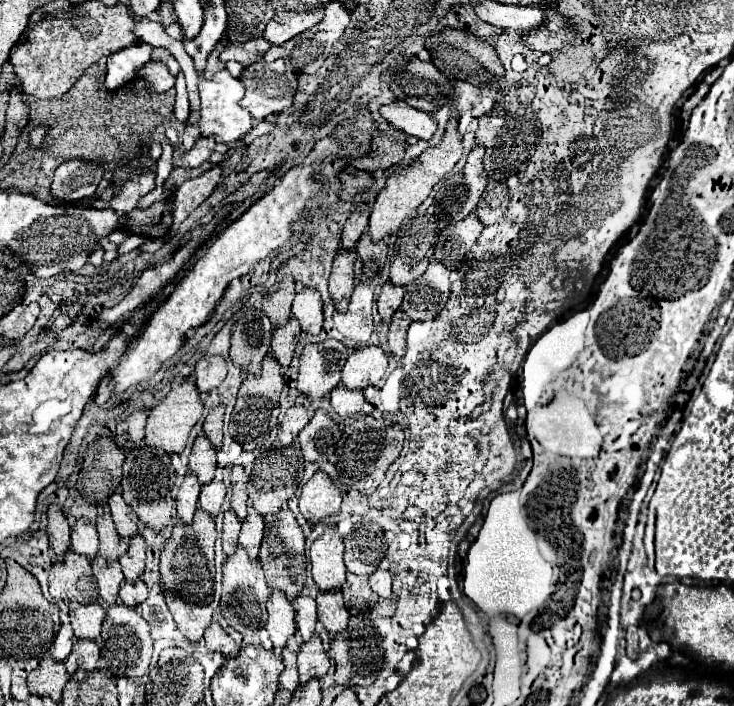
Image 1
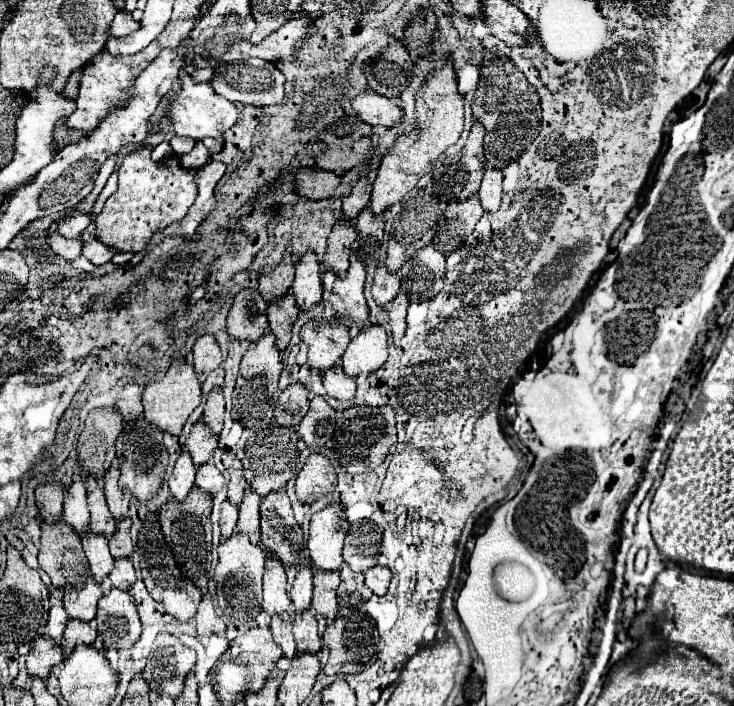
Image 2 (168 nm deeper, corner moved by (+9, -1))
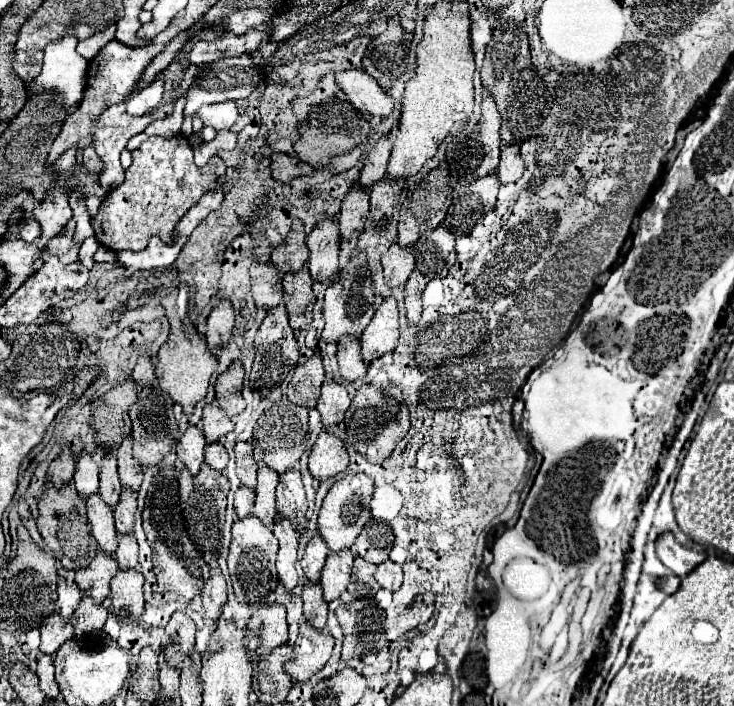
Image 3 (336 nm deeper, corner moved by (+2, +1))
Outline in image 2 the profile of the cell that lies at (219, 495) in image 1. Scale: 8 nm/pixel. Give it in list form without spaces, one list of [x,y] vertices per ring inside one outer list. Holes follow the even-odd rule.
[[[206,462],[204,466],[198,468],[198,472],[196,472],[196,482],[194,482],[194,484],[196,484],[196,488],[204,490],[206,494],[216,496],[218,490],[224,486],[224,478],[222,478],[220,470],[218,470],[212,462]]]

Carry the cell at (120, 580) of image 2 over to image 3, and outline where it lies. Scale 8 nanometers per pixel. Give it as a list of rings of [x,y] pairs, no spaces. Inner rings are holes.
[[[117,534],[119,546],[115,558],[119,568],[135,568],[137,566],[137,540],[133,534]]]

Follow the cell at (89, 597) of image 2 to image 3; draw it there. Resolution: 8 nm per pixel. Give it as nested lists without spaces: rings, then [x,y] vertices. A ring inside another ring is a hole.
[[[97,550],[95,558],[87,568],[79,568],[75,582],[83,592],[89,592],[93,600],[105,600],[109,596],[109,582],[113,578],[113,572],[119,570],[117,560],[111,558],[113,554]]]

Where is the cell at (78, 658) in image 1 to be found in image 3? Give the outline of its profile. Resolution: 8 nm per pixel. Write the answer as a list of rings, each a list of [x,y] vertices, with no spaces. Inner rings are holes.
[[[83,596],[77,612],[71,616],[71,624],[75,628],[75,636],[83,638],[85,634],[103,628],[107,620],[107,608],[101,602],[95,602],[91,596]]]

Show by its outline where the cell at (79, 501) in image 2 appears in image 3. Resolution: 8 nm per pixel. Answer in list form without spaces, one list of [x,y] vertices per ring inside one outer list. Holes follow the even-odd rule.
[[[83,452],[77,458],[77,468],[75,468],[73,484],[75,484],[77,492],[81,492],[83,498],[87,498],[89,494],[97,492],[97,488],[99,488],[99,466],[91,458],[91,454]]]

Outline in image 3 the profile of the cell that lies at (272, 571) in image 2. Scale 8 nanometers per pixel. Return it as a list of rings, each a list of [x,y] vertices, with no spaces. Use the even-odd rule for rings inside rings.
[[[277,514],[273,520],[273,534],[279,540],[279,554],[277,554],[277,570],[279,570],[279,580],[283,582],[285,588],[293,590],[299,582],[297,576],[297,530],[291,524],[289,518]]]

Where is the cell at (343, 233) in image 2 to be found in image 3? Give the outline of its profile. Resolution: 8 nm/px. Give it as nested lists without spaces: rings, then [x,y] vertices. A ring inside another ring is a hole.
[[[353,184],[349,194],[345,194],[343,208],[339,212],[339,230],[341,238],[349,240],[351,234],[363,226],[369,214],[369,192],[361,184]]]

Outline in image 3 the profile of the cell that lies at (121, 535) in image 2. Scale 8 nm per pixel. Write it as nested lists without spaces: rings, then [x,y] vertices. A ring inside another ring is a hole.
[[[123,486],[119,504],[115,508],[115,526],[119,532],[133,532],[135,512],[137,512],[137,494]]]

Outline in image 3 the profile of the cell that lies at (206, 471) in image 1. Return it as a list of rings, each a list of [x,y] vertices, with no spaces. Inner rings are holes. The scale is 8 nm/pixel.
[[[207,404],[203,408],[203,416],[201,416],[199,424],[201,424],[201,430],[205,432],[207,444],[211,444],[213,440],[219,440],[221,436],[225,436],[227,432],[231,432],[235,428],[231,418],[215,404]]]

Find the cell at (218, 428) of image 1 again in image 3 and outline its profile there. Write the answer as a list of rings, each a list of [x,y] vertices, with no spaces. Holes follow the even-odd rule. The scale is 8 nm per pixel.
[[[235,360],[223,374],[219,374],[219,378],[215,380],[215,388],[217,388],[217,402],[223,408],[225,414],[229,414],[231,418],[237,416],[239,412],[245,410],[245,400],[241,396],[243,390],[243,382],[245,382],[245,368],[239,360]]]

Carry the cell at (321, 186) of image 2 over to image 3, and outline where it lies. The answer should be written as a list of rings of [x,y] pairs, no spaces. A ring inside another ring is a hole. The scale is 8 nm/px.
[[[273,152],[271,154],[271,176],[279,182],[291,182],[295,176],[307,176],[313,174],[313,168],[293,154]]]

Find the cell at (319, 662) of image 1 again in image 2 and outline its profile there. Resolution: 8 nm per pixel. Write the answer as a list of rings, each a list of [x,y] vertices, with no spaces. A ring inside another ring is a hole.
[[[306,610],[306,614],[298,614],[294,620],[294,638],[298,644],[298,654],[310,652],[310,654],[318,654],[320,652],[320,636],[318,636],[318,624],[316,618],[310,610]]]

